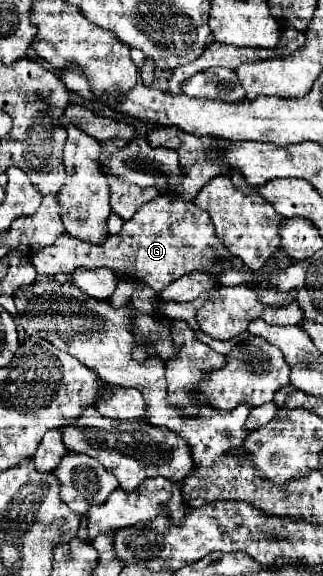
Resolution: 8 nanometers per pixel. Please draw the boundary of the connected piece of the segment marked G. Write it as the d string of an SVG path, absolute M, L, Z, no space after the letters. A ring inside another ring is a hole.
M164 195L142 205L138 215L134 215L130 221L124 221L120 235L106 237L104 245L90 245L64 233L56 239L54 245L36 251L32 255L32 265L40 275L70 273L76 267L108 267L118 275L118 279L142 279L156 293L194 269L220 275L228 267L244 267L238 257L230 257L220 245L212 219L206 211L182 199L170 201Z

